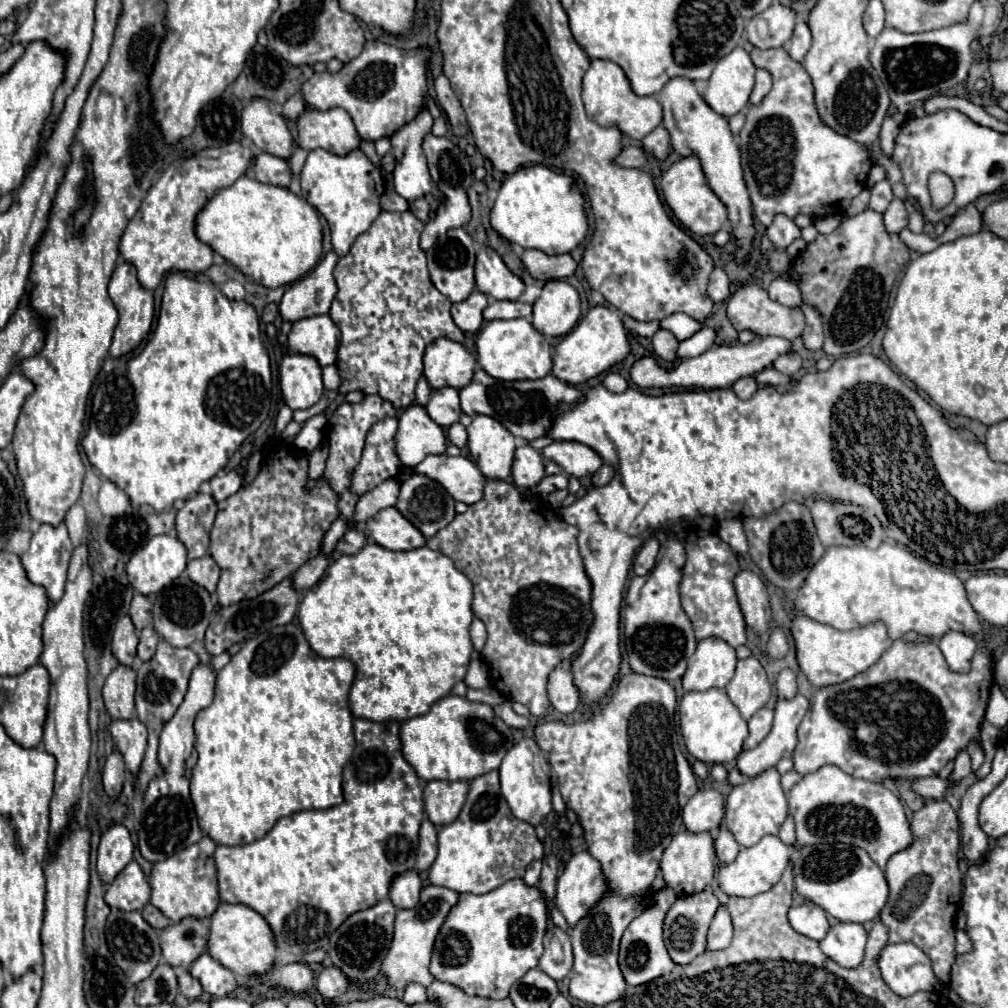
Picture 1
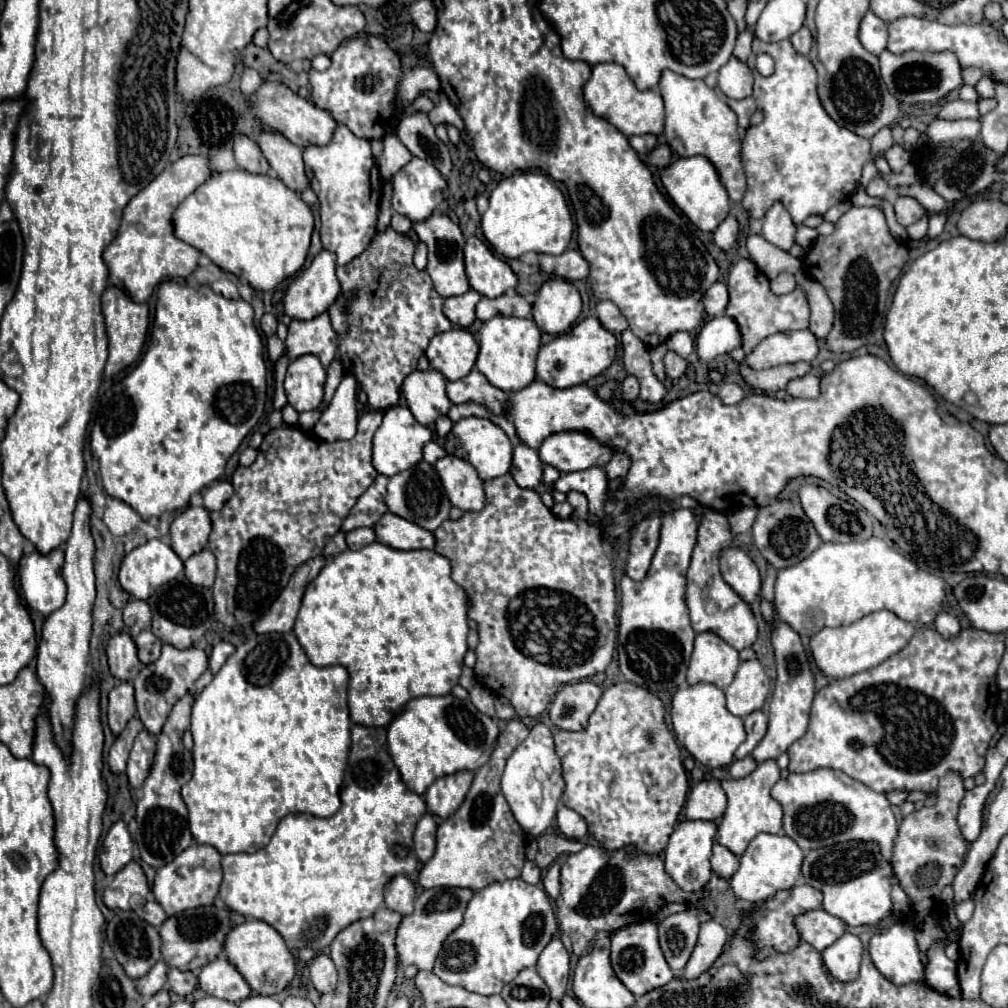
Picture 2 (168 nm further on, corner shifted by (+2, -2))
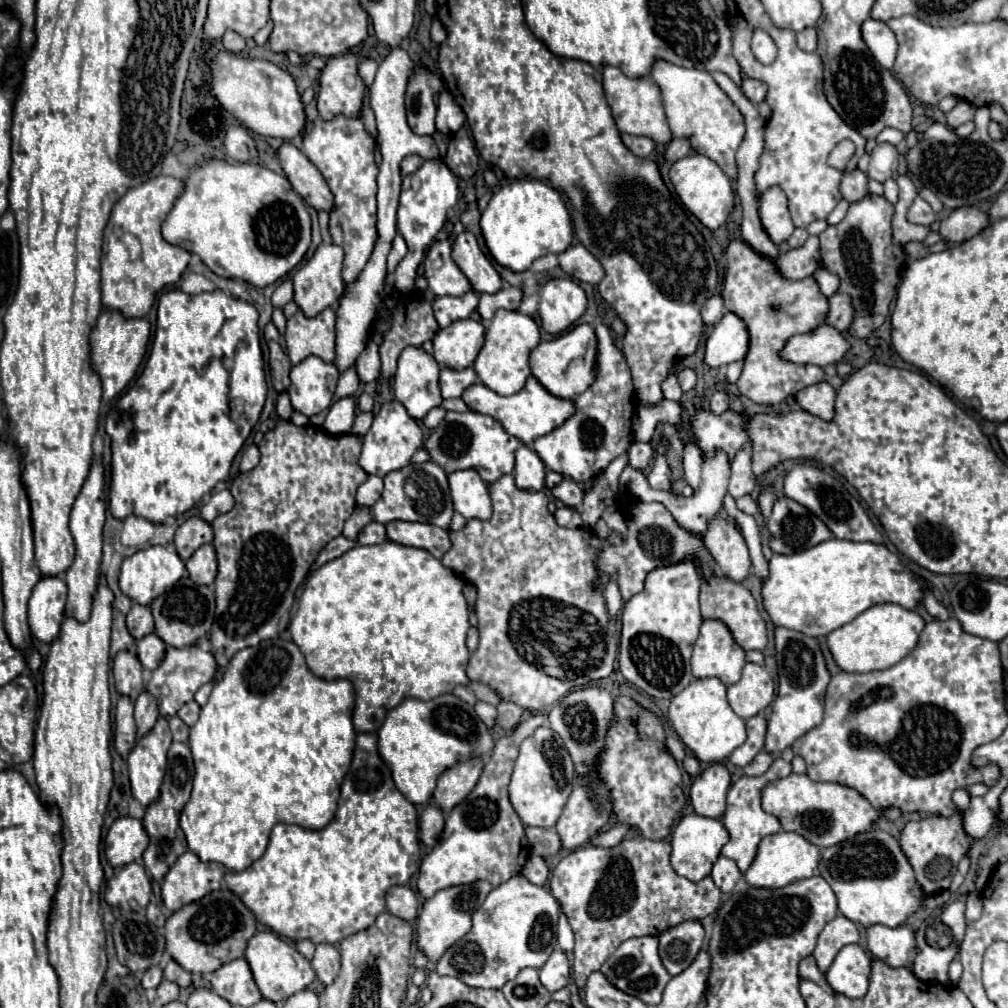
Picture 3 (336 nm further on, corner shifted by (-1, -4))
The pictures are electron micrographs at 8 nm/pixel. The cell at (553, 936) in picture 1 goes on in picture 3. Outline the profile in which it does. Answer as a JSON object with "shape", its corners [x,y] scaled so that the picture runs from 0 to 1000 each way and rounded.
{"shape":[[[550,942],[544,954],[536,960],[536,974],[546,982],[552,984],[556,980],[562,980],[565,974],[565,954],[560,944]]]}

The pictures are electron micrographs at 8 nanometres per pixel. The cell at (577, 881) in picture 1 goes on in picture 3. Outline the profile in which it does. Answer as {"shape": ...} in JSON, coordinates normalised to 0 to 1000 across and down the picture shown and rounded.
{"shape":[[[625,829],[609,841],[579,839],[571,845],[565,845],[548,863],[546,885],[554,893],[556,903],[563,911],[571,931],[567,970],[575,982],[581,980],[583,968],[593,962],[619,933],[629,929],[655,929],[659,923],[673,919],[681,913],[694,913],[712,903],[716,889],[704,869],[696,871],[694,875],[685,875],[669,865],[669,861],[665,859],[663,833],[645,833],[637,829]]]}

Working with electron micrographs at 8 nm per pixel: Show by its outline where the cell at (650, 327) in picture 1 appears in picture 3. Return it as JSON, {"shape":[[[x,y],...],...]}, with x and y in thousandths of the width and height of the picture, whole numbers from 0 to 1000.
{"shape":[[[591,321],[589,329],[591,329],[591,337],[593,337],[591,363],[589,363],[591,375],[589,375],[589,379],[585,381],[585,385],[581,389],[577,389],[577,391],[573,391],[569,395],[569,411],[556,425],[550,425],[546,431],[536,433],[536,435],[532,435],[528,438],[530,448],[536,452],[536,456],[540,458],[542,464],[558,470],[560,474],[567,474],[573,480],[577,480],[577,478],[589,474],[591,470],[595,470],[611,452],[615,452],[619,446],[625,444],[625,440],[627,440],[625,413],[631,407],[631,403],[627,401],[629,399],[629,383],[627,383],[627,375],[625,375],[625,365],[621,361],[621,355],[619,355],[617,347],[613,347],[609,343],[603,323]]]}

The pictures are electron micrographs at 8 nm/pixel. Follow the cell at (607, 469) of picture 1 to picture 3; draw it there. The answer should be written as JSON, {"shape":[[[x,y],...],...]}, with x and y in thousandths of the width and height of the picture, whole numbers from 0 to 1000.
{"shape":[[[627,438],[625,442],[625,462],[633,464],[633,466],[641,466],[647,460],[649,454],[649,444],[647,440],[639,440],[639,438]]]}

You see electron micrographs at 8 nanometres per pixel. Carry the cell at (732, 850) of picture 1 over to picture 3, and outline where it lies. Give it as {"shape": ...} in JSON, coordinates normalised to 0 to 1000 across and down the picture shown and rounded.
{"shape":[[[714,849],[706,861],[706,873],[708,877],[716,883],[716,885],[726,885],[730,875],[736,871],[736,865],[732,863],[728,853],[722,853],[718,849]]]}

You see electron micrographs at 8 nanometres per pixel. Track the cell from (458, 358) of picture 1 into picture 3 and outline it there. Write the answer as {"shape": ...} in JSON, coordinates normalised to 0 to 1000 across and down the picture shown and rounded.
{"shape":[[[468,315],[452,317],[431,333],[433,359],[444,365],[464,365],[480,341],[480,323]]]}

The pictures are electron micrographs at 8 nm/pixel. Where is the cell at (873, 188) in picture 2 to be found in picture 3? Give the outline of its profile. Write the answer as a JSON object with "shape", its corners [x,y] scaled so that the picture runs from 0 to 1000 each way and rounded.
{"shape":[[[871,143],[865,153],[863,153],[863,165],[861,165],[861,175],[877,181],[889,171],[891,167],[891,151],[885,143]]]}

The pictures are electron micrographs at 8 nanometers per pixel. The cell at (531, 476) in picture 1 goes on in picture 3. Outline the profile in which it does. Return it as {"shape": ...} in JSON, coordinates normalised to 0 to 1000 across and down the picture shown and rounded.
{"shape":[[[516,442],[512,446],[512,462],[508,472],[516,486],[526,486],[526,488],[540,486],[542,464],[538,456],[532,452],[532,448],[526,446],[524,442]]]}

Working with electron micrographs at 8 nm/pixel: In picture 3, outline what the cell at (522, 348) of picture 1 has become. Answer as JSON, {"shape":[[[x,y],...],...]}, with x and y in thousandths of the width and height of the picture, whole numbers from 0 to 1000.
{"shape":[[[512,308],[492,310],[492,313],[486,317],[482,325],[482,339],[470,357],[470,367],[476,379],[496,393],[512,391],[516,385],[520,385],[520,377],[526,373],[524,349],[528,349],[528,345],[532,345],[534,339],[536,339],[536,327],[526,313],[516,312]]]}

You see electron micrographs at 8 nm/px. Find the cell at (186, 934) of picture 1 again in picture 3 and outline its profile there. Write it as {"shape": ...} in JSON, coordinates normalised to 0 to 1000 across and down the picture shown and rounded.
{"shape":[[[224,883],[206,887],[196,895],[185,897],[165,913],[165,942],[187,964],[206,966],[220,956],[240,950],[244,935],[254,927],[254,911],[242,895]]]}

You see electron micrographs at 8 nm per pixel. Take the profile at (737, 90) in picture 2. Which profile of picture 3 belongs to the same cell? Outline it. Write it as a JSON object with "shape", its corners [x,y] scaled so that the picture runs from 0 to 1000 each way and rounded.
{"shape":[[[738,77],[736,81],[736,91],[738,95],[746,101],[746,103],[754,103],[760,99],[760,91],[762,91],[762,85],[754,79],[746,79],[746,77]]]}

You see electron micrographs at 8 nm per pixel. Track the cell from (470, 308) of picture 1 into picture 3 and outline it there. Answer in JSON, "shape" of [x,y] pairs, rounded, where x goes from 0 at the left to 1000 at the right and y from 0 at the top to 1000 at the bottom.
{"shape":[[[462,290],[460,294],[433,294],[429,296],[429,308],[431,315],[437,325],[442,325],[444,321],[452,317],[466,315],[466,312],[472,308],[474,292]]]}

